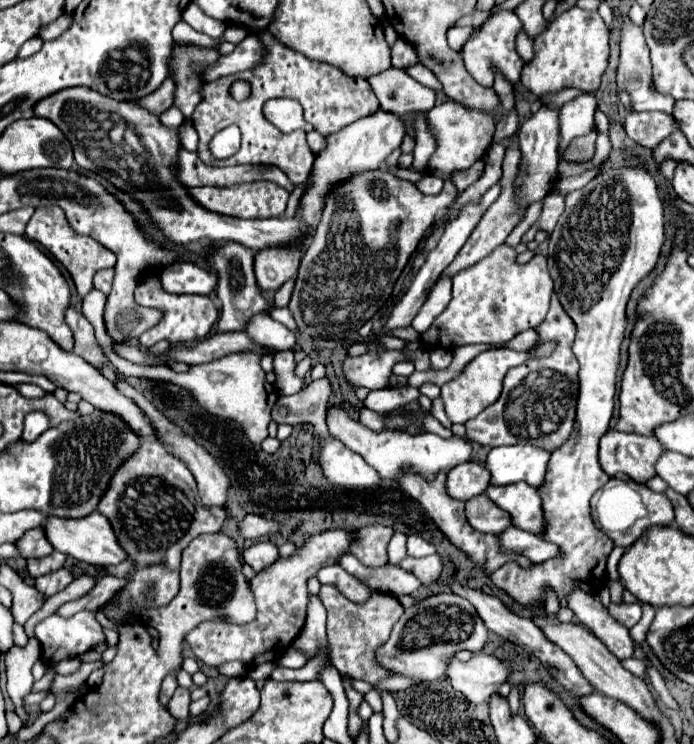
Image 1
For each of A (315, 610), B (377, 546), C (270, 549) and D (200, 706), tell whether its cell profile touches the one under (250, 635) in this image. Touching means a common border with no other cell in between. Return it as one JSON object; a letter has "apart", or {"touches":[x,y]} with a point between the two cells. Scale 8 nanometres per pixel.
{"A":{"touches":[305,621]},"B":{"touches":[353,542]},"C":{"touches":[268,564]},"D":"apart"}

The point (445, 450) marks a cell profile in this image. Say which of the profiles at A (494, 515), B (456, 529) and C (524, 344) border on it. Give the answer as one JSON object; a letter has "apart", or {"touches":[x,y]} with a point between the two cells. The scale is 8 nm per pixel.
{"A":"apart","B":{"touches":[421,474]},"C":"apart"}

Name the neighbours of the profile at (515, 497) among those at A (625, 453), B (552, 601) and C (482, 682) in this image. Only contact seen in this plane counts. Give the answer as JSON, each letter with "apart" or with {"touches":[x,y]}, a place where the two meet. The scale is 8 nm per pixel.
{"A":"apart","B":"apart","C":"apart"}

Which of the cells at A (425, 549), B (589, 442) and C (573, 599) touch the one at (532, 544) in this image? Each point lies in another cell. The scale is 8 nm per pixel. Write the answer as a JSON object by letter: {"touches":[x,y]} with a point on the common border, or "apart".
{"A":"apart","B":{"touches":[554,543]},"C":"apart"}

